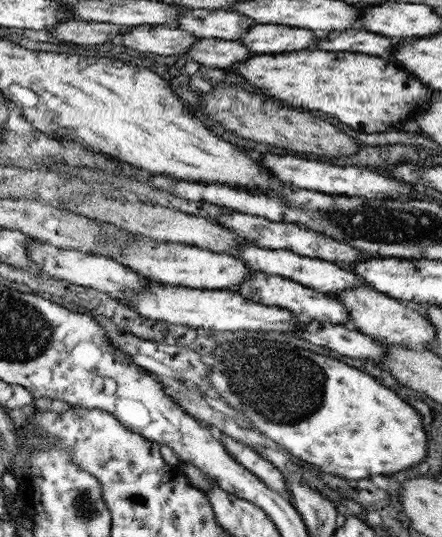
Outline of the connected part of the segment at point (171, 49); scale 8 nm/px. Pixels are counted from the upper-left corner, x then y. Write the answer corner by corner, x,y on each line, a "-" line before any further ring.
167,25
129,26
121,36
119,44
136,51
173,56
180,53
187,55
192,44
198,38
192,33

